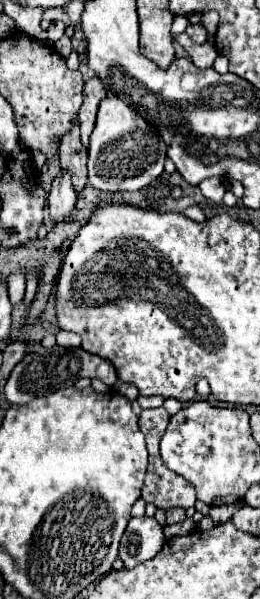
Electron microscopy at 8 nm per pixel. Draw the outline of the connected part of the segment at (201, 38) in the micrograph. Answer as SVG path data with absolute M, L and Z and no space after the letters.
M200 22L188 26L188 28L186 28L186 34L188 34L194 42L198 42L198 44L206 42L206 38L208 38L208 32L206 32L206 28L204 28Z

